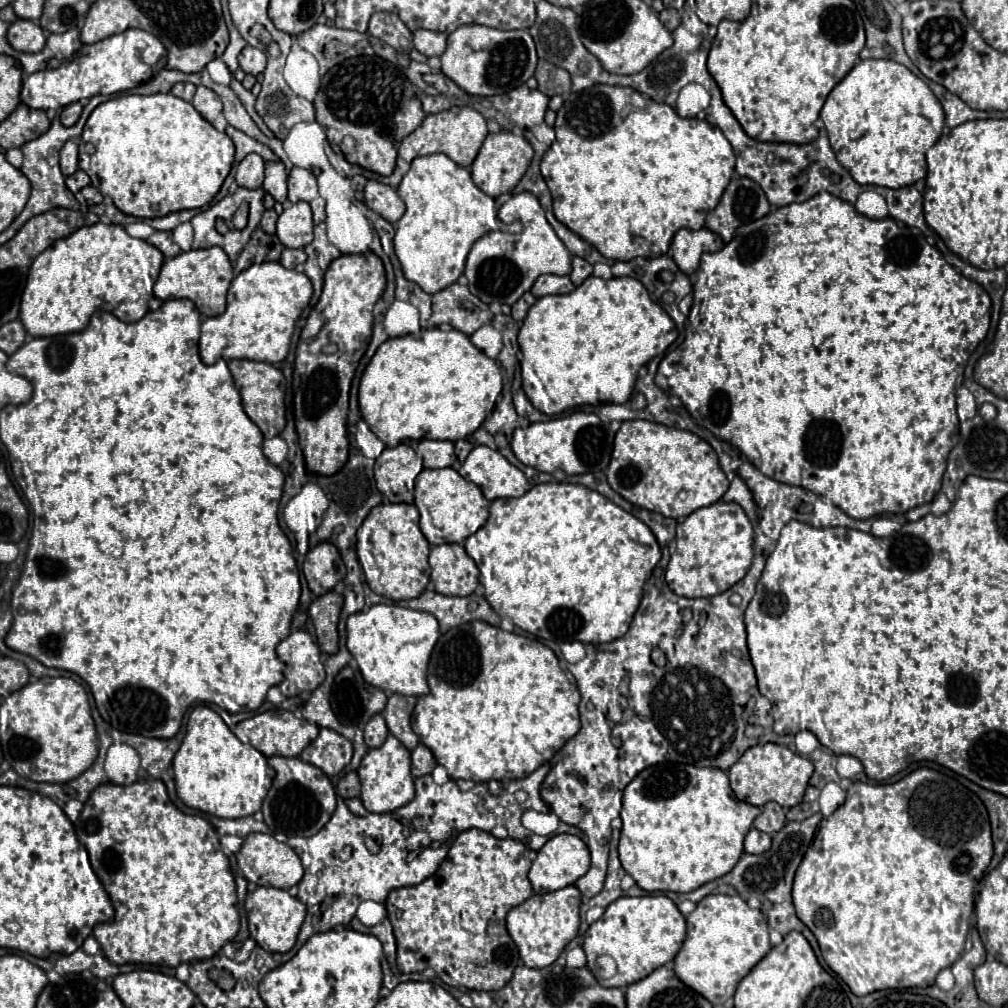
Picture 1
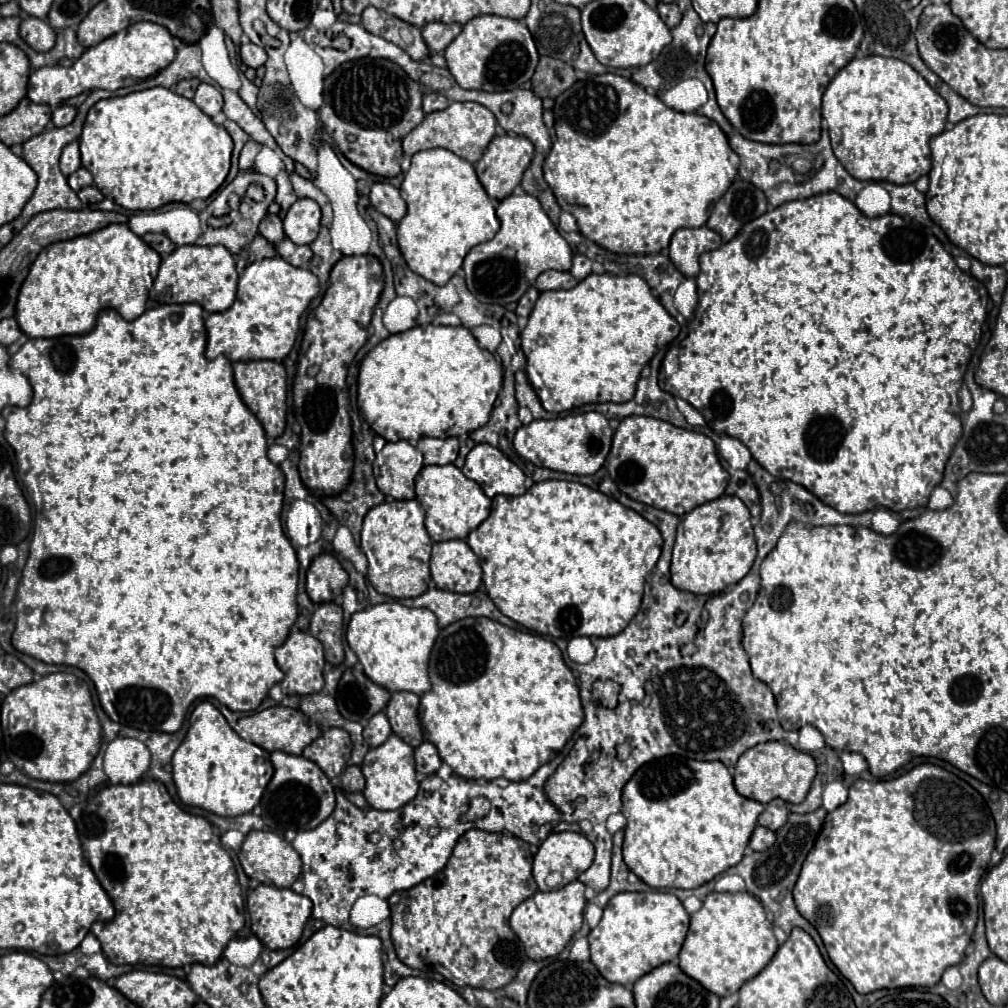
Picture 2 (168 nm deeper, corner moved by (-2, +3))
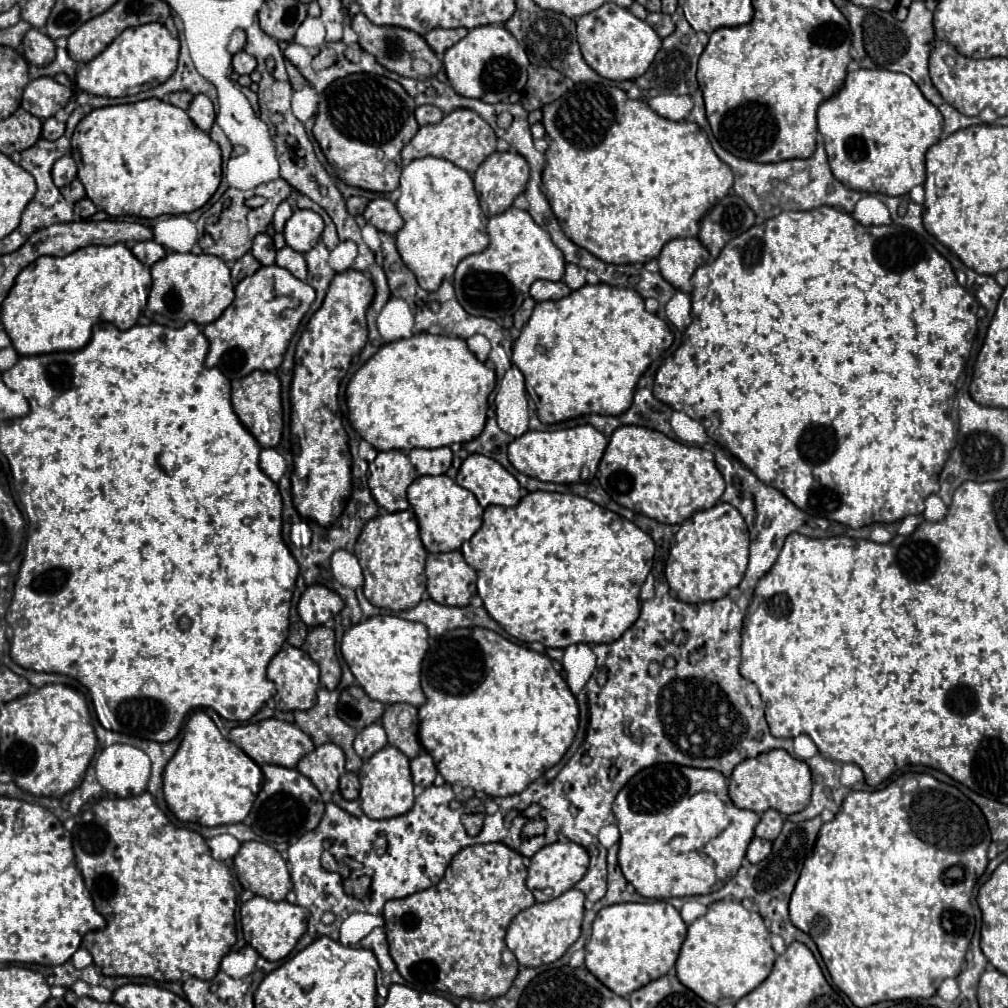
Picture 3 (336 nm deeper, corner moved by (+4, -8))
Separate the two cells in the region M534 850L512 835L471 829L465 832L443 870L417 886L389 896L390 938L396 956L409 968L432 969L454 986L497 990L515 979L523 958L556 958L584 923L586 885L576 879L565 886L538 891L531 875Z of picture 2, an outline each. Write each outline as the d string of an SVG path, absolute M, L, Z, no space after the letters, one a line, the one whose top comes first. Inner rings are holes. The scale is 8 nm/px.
M471 829L465 832L443 870L417 886L389 896L391 911L390 938L396 956L409 968L432 969L454 986L497 990L515 979L524 958L522 943L510 928L510 916L523 902L538 891L531 875L534 850L512 835Z
M576 879L559 889L537 891L513 910L509 920L510 928L521 941L525 958L538 961L556 958L563 952L584 923L583 913L588 904L585 888L586 885Z

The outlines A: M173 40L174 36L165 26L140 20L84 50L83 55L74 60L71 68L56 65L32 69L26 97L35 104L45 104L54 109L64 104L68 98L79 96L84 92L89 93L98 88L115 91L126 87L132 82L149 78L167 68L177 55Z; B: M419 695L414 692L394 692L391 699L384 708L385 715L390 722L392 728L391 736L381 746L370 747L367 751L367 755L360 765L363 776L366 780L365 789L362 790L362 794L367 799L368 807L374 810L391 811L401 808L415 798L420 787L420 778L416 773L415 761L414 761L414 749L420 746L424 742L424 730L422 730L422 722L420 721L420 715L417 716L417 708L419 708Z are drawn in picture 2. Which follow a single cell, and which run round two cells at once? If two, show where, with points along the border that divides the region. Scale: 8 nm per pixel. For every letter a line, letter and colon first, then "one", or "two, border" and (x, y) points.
A: one
B: two, border (392, 733), (394, 732), (414, 748)

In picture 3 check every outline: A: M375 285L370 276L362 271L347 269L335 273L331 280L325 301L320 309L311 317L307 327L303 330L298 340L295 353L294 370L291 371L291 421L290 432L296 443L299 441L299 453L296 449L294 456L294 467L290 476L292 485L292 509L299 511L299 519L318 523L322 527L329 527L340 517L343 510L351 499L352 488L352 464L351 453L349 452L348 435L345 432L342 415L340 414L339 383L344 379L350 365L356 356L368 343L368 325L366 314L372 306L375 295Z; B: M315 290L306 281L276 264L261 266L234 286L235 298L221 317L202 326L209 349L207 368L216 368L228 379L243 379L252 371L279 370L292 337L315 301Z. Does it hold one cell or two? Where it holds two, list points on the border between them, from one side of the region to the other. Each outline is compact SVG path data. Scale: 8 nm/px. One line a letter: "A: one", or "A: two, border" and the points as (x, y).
A: one
B: one

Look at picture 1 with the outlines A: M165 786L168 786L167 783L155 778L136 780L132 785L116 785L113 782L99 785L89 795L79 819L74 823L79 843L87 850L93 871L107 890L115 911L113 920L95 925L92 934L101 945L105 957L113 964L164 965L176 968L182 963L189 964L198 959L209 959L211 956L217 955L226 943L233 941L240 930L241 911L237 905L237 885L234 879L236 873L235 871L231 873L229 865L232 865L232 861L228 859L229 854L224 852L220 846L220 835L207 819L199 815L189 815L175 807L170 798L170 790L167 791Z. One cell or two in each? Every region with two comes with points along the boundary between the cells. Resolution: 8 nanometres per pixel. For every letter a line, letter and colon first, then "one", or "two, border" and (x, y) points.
A: one

